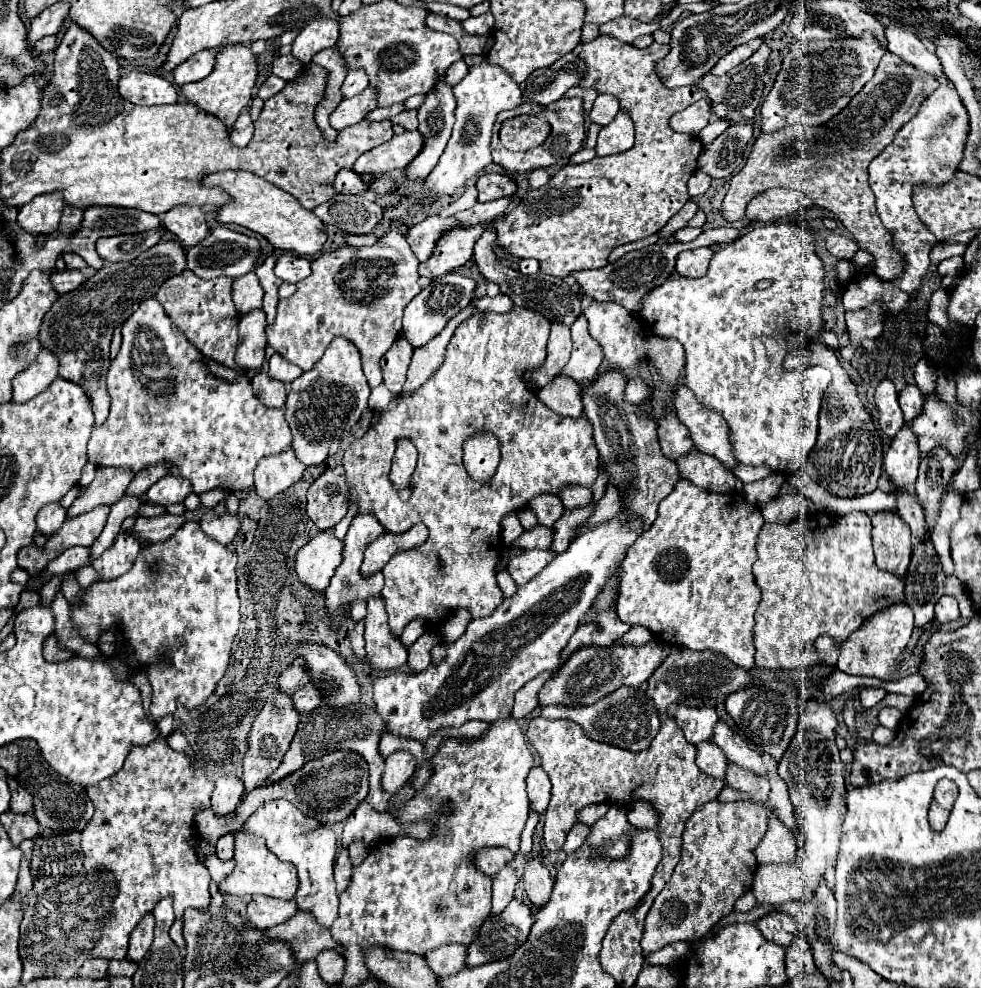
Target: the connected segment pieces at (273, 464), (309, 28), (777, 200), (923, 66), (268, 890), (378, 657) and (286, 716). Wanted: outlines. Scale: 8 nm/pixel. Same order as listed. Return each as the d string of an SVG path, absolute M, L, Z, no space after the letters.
M286 449L274 457L264 457L254 469L254 487L262 499L272 499L276 493L294 485L306 465L300 463L292 449Z
M320 17L310 21L296 37L292 43L292 55L308 65L312 57L322 51L332 47L338 41L338 23L330 17Z
M770 189L758 197L754 197L746 207L746 217L758 223L778 221L780 217L792 215L800 207L800 199L804 193L794 189Z
M886 27L886 39L888 39L888 49L894 55L898 55L906 65L912 65L912 67L932 75L940 85L950 85L936 53L928 51L926 45L916 35L912 35L900 27Z
M236 833L236 843L234 843L234 859L236 867L230 877L226 877L220 883L220 891L232 893L232 895L268 895L268 897L278 897L284 901L292 901L294 893L298 889L298 873L292 863L284 863L274 853L270 853L264 845L264 841L258 841L250 835Z
M370 597L366 603L366 663L380 673L400 669L406 663L408 655L400 639L396 639L388 629L388 613L384 601L378 597Z
M276 689L272 693L272 697L266 701L266 705L262 707L262 711L258 713L258 717L256 717L252 729L250 729L250 737L248 737L250 749L244 757L244 775L242 775L242 781L246 783L248 791L252 787L264 785L266 777L278 769L278 765L282 763L282 757L288 751L290 741L296 733L296 725L298 725L298 713L292 705L290 695L278 693L278 689Z

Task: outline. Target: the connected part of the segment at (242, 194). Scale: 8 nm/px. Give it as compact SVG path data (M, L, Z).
M220 171L202 177L202 185L206 187L220 187L230 195L230 201L216 211L218 223L236 223L248 227L262 237L266 237L274 249L280 251L294 251L298 255L314 255L320 253L326 233L324 223L308 209L304 209L296 197L290 193L266 183L266 179L256 177L248 171Z

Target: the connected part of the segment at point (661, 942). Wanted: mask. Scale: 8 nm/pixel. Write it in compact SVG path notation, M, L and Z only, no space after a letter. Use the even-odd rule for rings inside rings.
M710 801L694 811L682 835L682 857L646 915L640 941L644 957L674 941L702 939L722 917L734 911L734 903L754 885L758 869L756 847L772 815L776 815L774 807L750 801Z

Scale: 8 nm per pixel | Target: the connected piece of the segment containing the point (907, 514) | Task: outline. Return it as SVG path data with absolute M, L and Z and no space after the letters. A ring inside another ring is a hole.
M898 489L900 499L898 499L898 515L908 523L908 527L912 529L912 535L918 543L924 543L928 539L928 525L926 525L926 517L924 517L924 509L920 507L918 499L912 497L912 493L908 491L900 491Z

